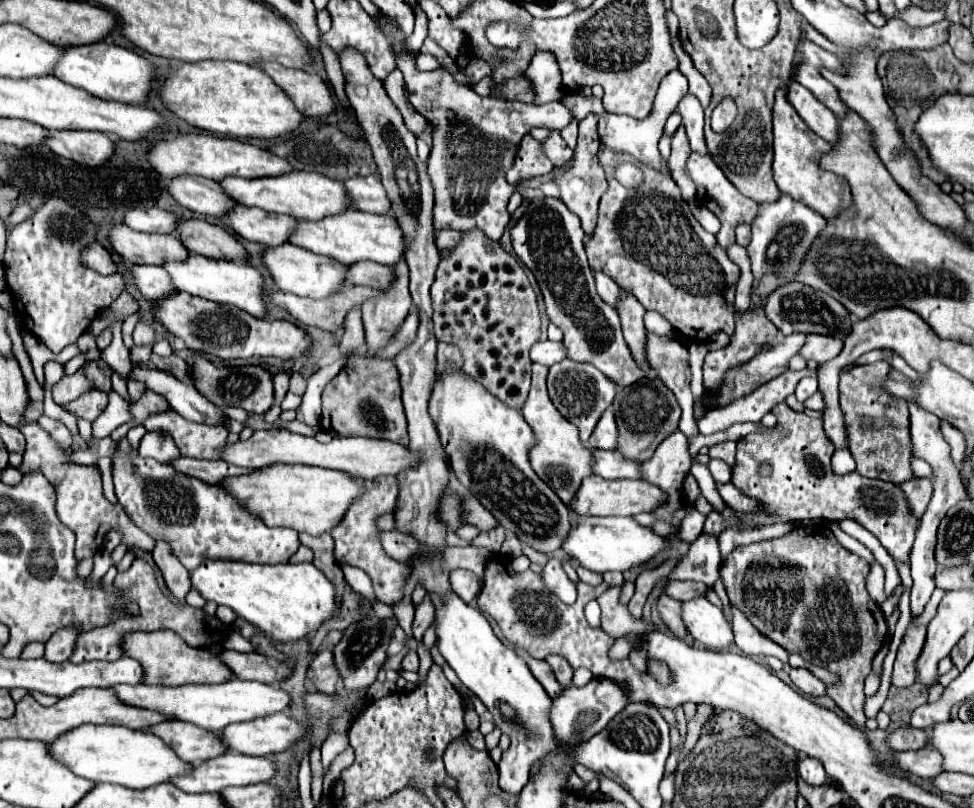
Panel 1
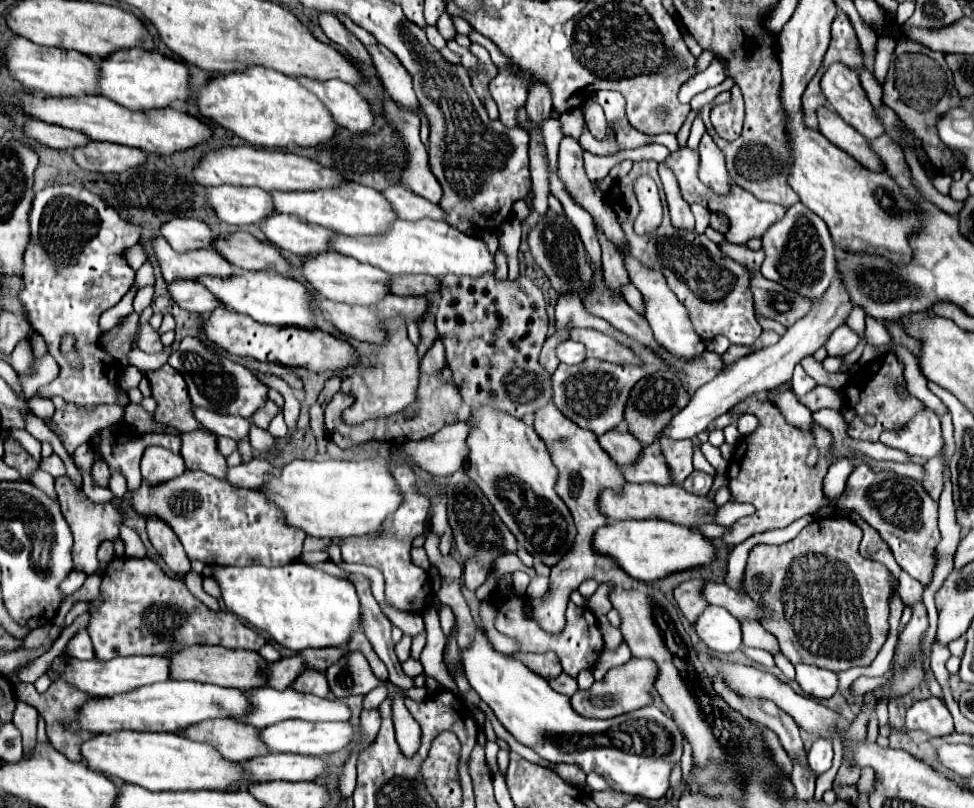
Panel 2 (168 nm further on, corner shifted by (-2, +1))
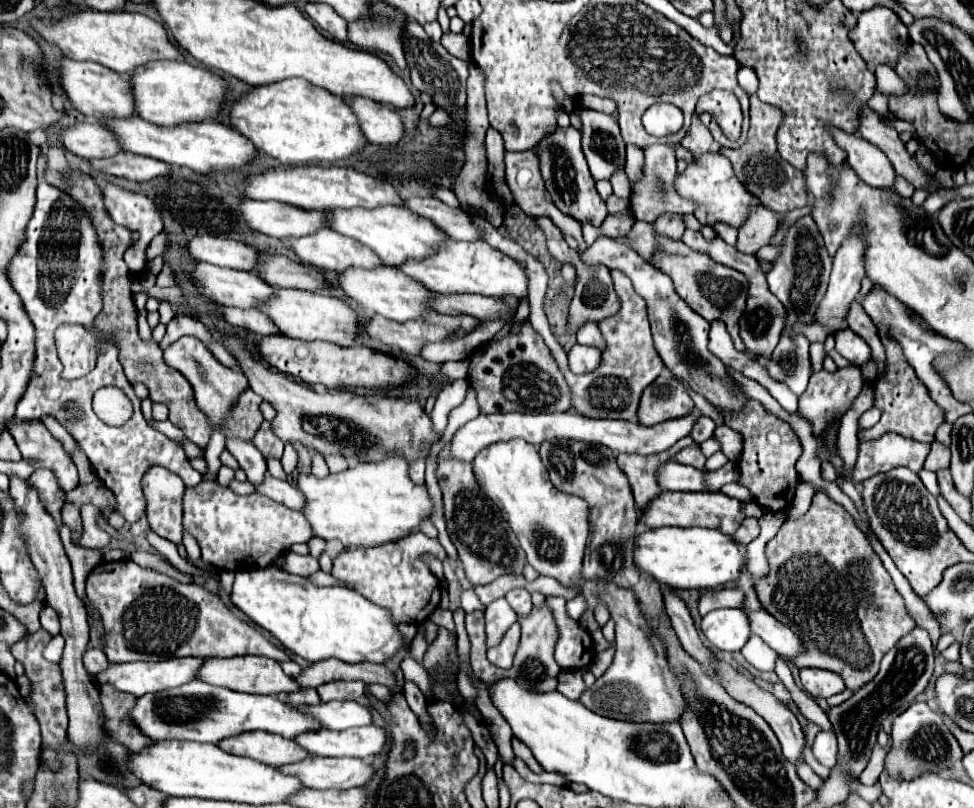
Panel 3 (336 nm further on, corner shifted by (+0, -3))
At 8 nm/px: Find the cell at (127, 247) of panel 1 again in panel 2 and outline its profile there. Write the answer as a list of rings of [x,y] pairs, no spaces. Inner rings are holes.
[[[164,237],[154,239],[154,251],[162,267],[166,281],[198,281],[204,275],[210,277],[230,277],[234,273],[232,265],[214,249],[196,249],[188,253],[174,251]]]

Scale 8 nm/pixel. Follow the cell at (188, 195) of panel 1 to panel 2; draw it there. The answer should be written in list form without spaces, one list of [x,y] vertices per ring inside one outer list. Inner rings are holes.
[[[208,187],[206,201],[230,225],[258,225],[276,213],[270,193],[256,187]]]

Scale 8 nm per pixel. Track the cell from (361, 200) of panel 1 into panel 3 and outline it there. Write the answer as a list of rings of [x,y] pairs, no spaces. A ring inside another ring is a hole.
[[[412,197],[404,201],[404,207],[414,211],[416,215],[428,217],[440,231],[444,231],[450,239],[460,241],[476,241],[480,239],[478,229],[470,223],[470,217],[462,209],[454,209],[438,201],[436,197]]]

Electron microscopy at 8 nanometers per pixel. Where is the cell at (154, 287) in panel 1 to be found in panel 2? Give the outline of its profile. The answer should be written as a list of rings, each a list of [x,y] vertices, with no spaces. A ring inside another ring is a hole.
[[[176,281],[176,283],[168,285],[168,293],[182,309],[200,313],[204,317],[208,313],[212,313],[212,309],[224,307],[224,303],[216,301],[216,297],[212,297],[212,293],[208,293],[208,289],[204,289],[204,285],[200,285],[200,283]]]

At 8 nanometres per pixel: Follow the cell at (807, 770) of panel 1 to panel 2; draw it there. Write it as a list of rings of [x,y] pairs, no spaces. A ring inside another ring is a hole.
[[[816,739],[808,751],[808,763],[818,775],[828,771],[832,765],[832,743]]]

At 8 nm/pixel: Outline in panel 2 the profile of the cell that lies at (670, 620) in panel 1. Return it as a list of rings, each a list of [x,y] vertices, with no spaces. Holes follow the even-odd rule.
[[[692,579],[680,583],[674,591],[674,599],[690,623],[694,623],[700,617],[700,613],[708,607],[708,601],[700,597],[700,589],[704,589],[704,585],[706,583],[702,579]]]

